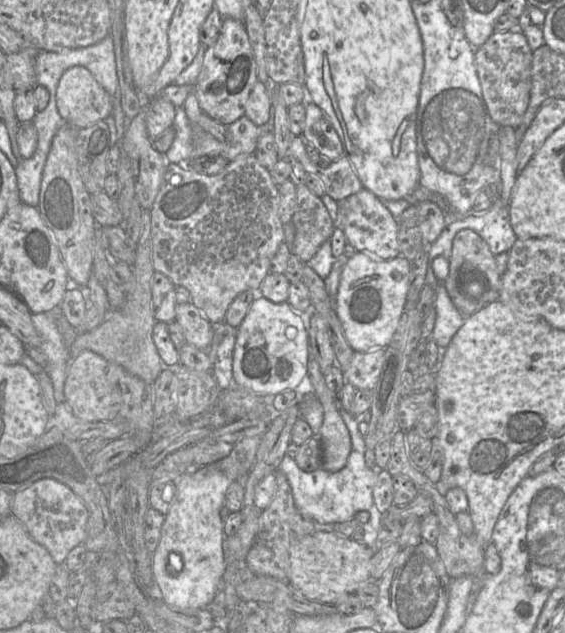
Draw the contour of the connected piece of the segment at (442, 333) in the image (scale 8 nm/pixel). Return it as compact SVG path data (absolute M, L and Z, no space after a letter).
M445 282L438 283L436 287L434 306L436 321L432 337L438 346L448 348L463 326L465 317L457 310L450 299Z

